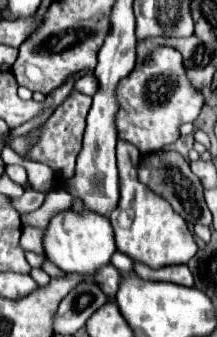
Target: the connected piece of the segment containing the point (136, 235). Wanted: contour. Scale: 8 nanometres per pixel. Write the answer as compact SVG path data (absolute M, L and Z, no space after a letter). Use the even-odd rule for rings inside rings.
M117 140L117 166L119 166L119 190L121 190L121 200L119 206L111 212L109 220L115 228L117 236L117 250L131 256L133 260L141 260L143 264L149 264L151 268L161 268L165 264L187 264L195 254L197 254L197 244L195 236L189 230L187 222L171 208L171 204L149 190L145 184L137 180L137 168L135 168L135 156L139 156L139 150L125 140ZM123 210L133 210L135 218L129 228L121 228L117 222L119 212Z

